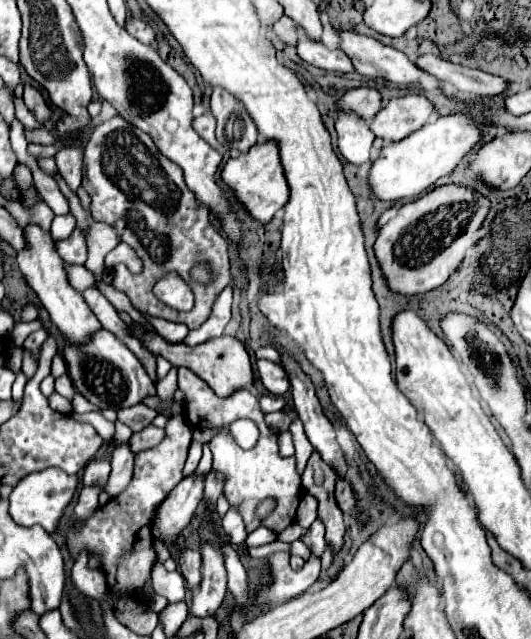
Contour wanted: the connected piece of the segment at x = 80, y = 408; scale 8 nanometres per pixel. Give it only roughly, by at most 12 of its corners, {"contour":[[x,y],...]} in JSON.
{"contour":[[79,393],[73,397],[73,411],[79,415],[99,411],[87,403]]}

